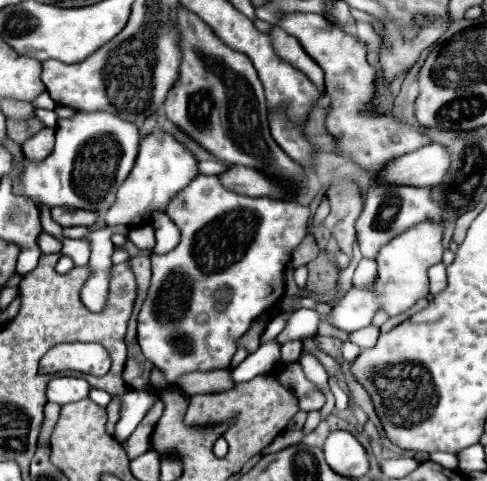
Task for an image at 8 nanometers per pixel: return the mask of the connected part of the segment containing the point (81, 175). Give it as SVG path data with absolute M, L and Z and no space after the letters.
M76 112L74 118L58 120L56 146L50 152L50 156L46 156L42 162L28 160L26 156L22 158L22 170L12 180L14 194L30 198L38 208L46 206L52 210L56 206L68 206L76 210L92 210L104 214L108 206L112 206L122 182L128 178L138 156L138 146L140 134L132 122L120 120L108 112Z

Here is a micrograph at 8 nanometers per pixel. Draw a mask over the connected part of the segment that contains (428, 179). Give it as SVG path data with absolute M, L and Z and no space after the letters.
M442 144L424 146L412 154L392 160L380 178L408 186L438 186L450 168L450 152Z

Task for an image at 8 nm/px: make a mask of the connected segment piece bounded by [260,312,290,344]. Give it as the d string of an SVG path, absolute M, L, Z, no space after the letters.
M280 312L276 318L272 318L272 320L268 322L268 326L266 326L264 336L260 336L260 344L268 342L268 340L274 340L274 338L276 338L276 334L280 334L282 326L286 324L286 318L288 318L288 316L290 316L288 312Z

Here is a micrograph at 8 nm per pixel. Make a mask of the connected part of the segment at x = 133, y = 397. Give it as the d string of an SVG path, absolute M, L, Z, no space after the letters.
M130 390L128 394L118 396L118 398L122 400L122 416L116 424L116 440L124 444L158 396L148 390Z

